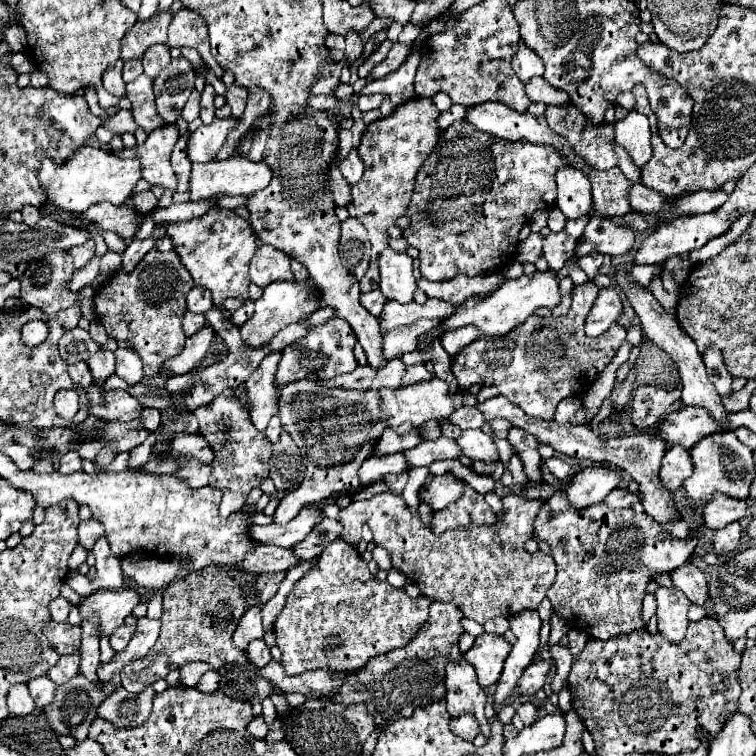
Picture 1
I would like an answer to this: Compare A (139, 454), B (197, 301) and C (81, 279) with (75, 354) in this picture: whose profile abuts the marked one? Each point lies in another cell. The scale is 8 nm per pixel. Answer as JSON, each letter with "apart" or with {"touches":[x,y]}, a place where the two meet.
{"A":"apart","B":"apart","C":"apart"}

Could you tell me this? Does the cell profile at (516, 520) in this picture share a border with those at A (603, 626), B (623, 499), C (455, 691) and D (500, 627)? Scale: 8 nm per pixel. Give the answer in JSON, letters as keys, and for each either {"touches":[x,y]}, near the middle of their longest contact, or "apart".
{"A":{"touches":[555,575]},"B":"apart","C":"apart","D":{"touches":[495,616]}}

